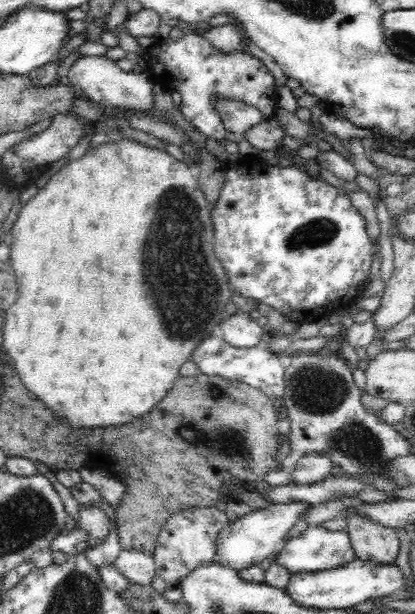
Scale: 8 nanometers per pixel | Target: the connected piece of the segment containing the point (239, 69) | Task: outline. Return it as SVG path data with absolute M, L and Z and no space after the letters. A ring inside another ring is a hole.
M195 32L185 34L181 40L169 39L167 44L169 46L158 42L145 50L146 66L149 66L154 82L181 94L180 111L195 126L198 135L205 134L220 144L226 140L228 130L215 108L217 101L221 100L241 101L254 106L262 112L263 121L273 118L273 110L278 104L275 80L257 57L239 50L227 55Z

